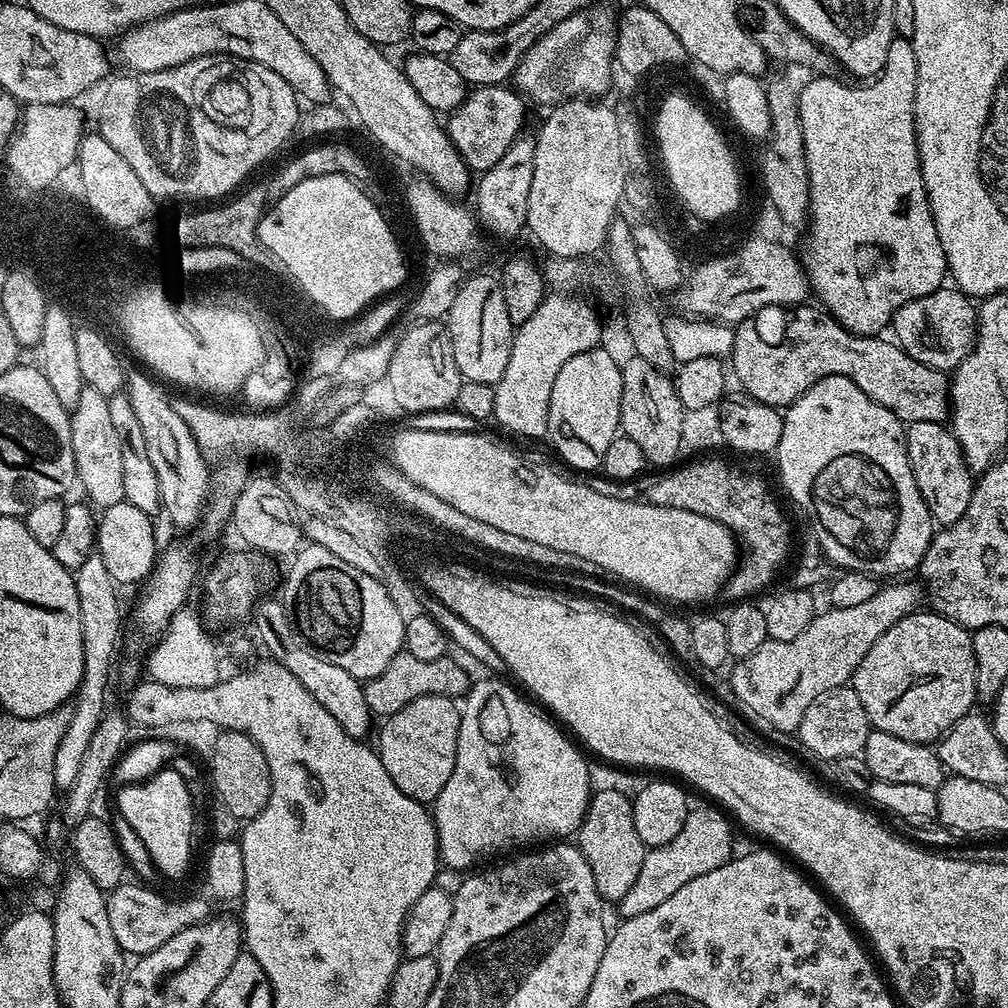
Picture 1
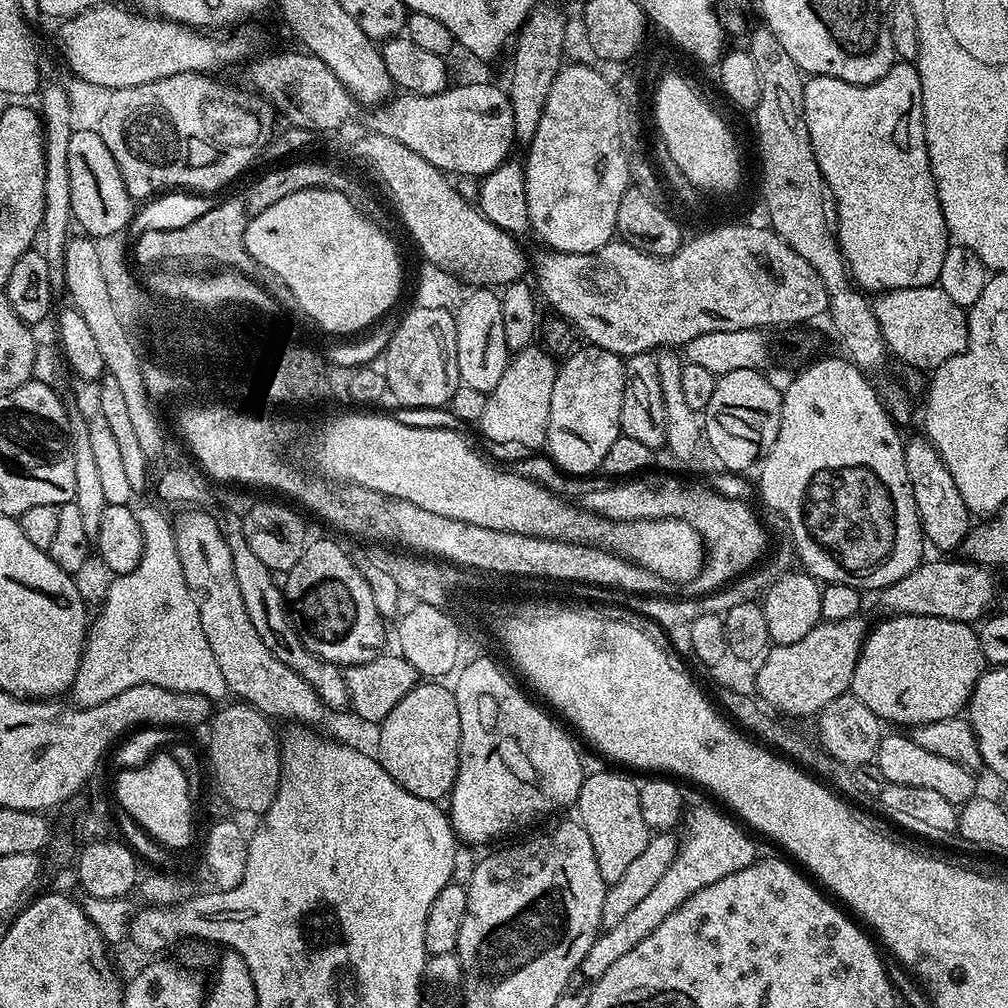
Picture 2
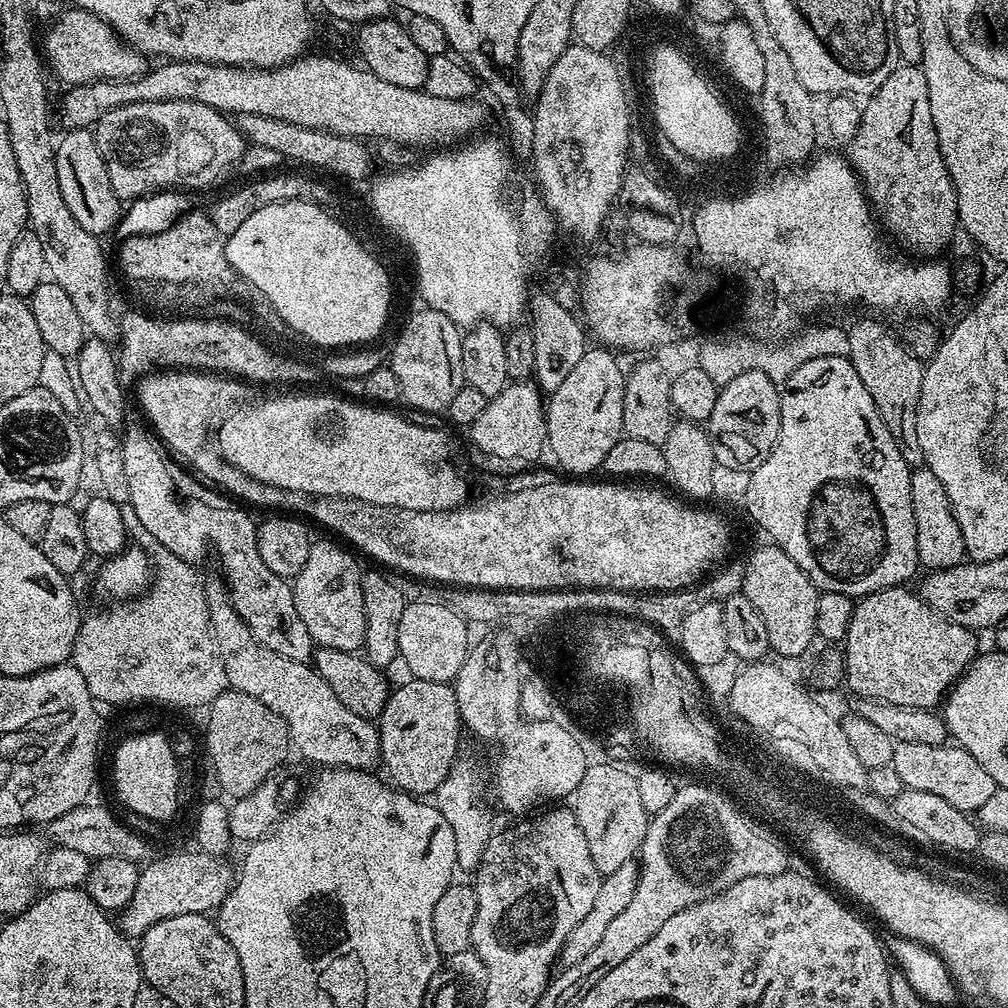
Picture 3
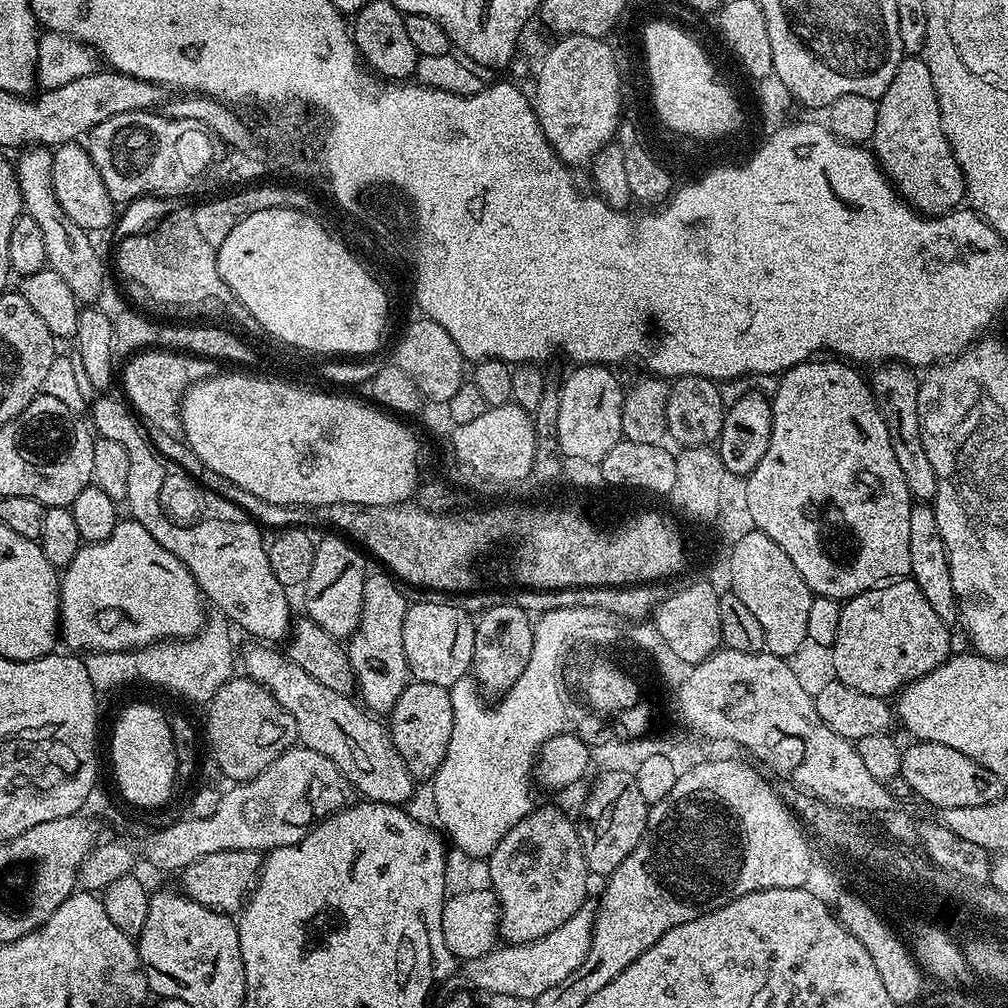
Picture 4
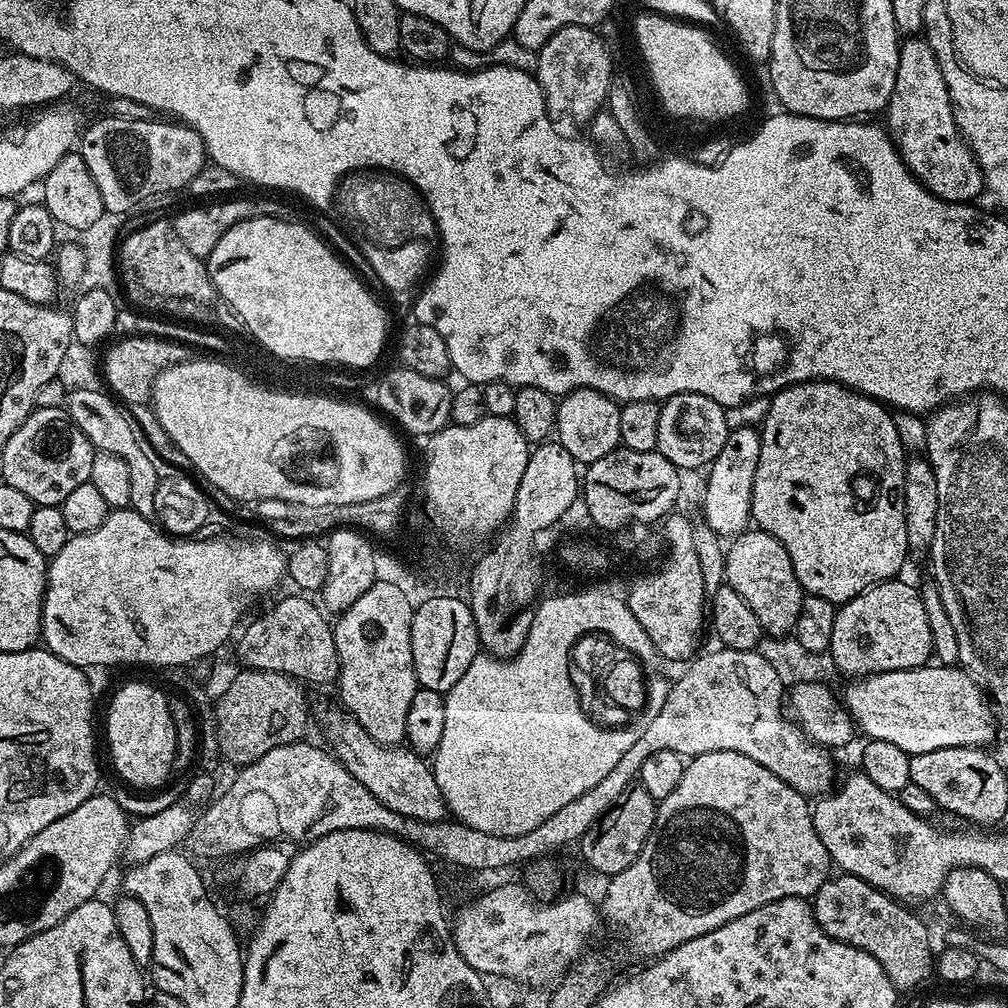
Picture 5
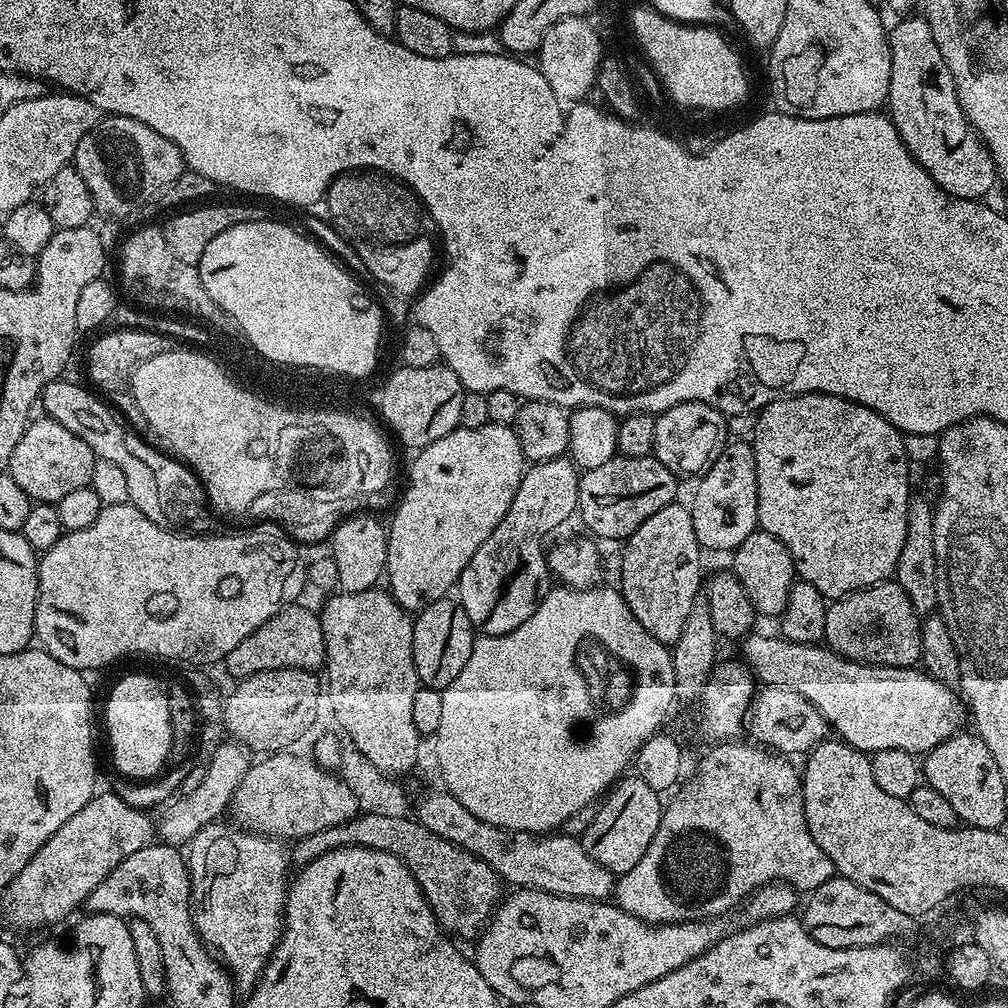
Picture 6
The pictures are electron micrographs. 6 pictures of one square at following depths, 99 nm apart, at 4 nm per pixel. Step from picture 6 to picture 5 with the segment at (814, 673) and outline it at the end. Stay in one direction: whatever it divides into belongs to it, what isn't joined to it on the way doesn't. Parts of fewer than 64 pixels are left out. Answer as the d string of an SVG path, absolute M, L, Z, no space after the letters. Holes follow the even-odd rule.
M925 666L856 678L848 682L844 692L842 691L842 703L852 716L855 727L859 731L861 728L868 740L890 742L893 746L898 746L898 750L906 750L911 757L954 746L984 748L996 732L992 725L994 708L989 697L959 666Z

